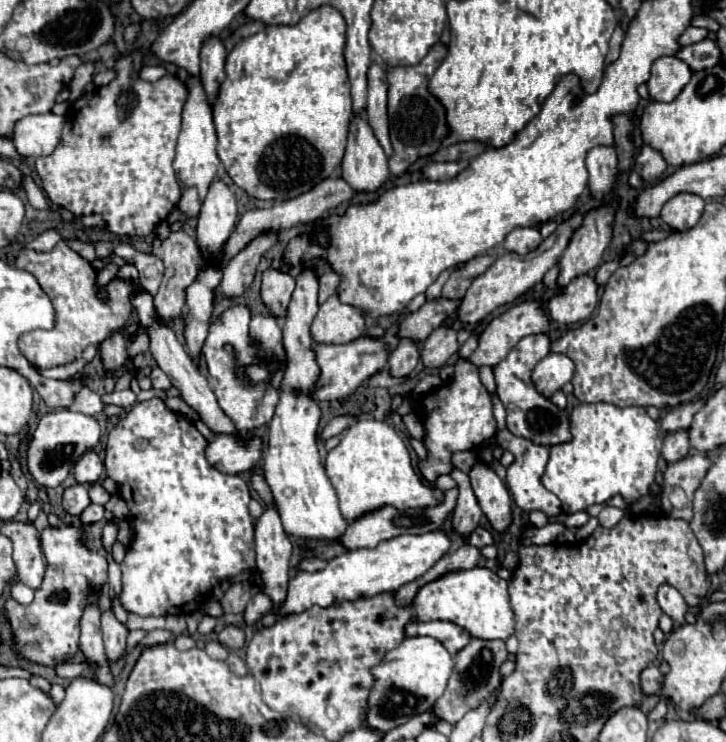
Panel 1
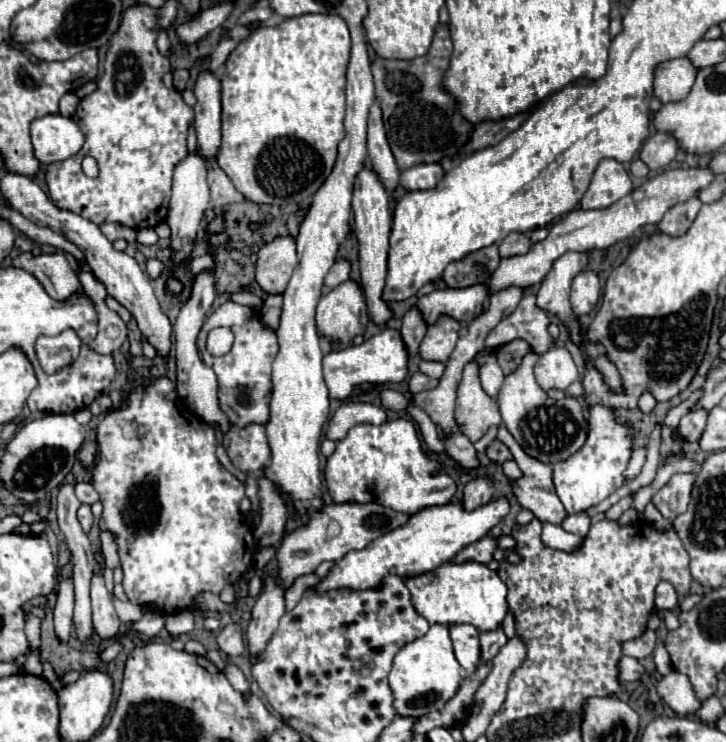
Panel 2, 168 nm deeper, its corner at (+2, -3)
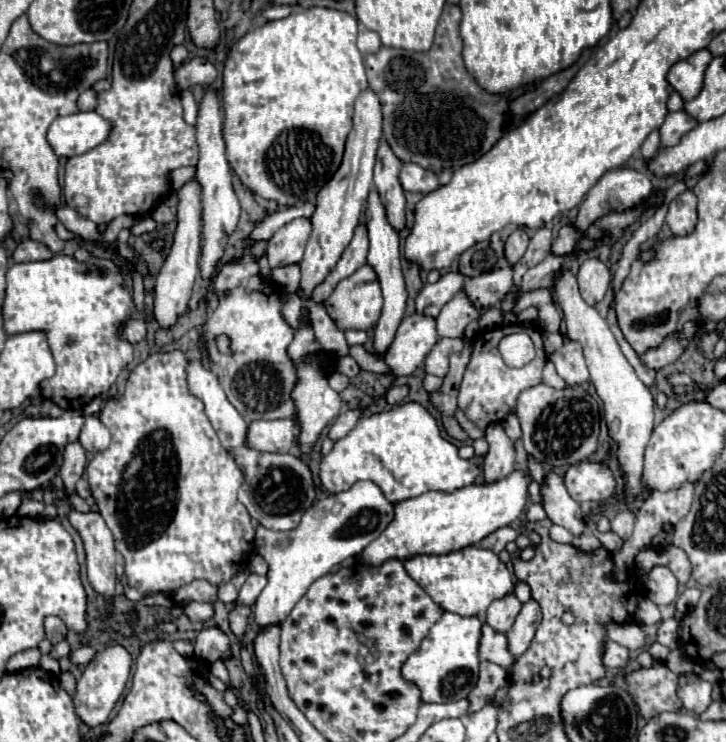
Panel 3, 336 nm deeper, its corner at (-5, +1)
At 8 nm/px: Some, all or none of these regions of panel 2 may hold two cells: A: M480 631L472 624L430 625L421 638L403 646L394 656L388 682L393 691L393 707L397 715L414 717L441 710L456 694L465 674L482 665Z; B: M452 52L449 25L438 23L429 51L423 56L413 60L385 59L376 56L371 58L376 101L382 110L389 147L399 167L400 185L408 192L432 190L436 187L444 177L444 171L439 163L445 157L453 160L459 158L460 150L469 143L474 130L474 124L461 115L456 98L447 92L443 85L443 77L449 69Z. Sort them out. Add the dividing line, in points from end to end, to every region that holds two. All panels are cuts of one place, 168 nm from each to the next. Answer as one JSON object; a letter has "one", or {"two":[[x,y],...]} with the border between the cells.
{"A":{"two":[[450,627],[449,634],[453,653],[465,673]]},"B":{"two":[[438,163],[418,163],[400,171]]}}

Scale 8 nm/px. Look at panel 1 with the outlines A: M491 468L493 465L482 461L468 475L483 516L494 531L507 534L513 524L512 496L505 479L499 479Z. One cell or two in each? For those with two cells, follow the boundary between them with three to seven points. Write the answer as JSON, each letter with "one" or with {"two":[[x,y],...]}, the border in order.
{"A":"one"}

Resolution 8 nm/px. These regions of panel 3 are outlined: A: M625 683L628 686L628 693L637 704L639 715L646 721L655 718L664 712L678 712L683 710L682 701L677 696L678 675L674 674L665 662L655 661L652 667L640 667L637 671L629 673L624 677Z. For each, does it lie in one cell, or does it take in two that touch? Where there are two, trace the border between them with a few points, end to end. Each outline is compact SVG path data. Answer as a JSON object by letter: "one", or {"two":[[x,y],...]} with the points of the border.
{"A":"one"}

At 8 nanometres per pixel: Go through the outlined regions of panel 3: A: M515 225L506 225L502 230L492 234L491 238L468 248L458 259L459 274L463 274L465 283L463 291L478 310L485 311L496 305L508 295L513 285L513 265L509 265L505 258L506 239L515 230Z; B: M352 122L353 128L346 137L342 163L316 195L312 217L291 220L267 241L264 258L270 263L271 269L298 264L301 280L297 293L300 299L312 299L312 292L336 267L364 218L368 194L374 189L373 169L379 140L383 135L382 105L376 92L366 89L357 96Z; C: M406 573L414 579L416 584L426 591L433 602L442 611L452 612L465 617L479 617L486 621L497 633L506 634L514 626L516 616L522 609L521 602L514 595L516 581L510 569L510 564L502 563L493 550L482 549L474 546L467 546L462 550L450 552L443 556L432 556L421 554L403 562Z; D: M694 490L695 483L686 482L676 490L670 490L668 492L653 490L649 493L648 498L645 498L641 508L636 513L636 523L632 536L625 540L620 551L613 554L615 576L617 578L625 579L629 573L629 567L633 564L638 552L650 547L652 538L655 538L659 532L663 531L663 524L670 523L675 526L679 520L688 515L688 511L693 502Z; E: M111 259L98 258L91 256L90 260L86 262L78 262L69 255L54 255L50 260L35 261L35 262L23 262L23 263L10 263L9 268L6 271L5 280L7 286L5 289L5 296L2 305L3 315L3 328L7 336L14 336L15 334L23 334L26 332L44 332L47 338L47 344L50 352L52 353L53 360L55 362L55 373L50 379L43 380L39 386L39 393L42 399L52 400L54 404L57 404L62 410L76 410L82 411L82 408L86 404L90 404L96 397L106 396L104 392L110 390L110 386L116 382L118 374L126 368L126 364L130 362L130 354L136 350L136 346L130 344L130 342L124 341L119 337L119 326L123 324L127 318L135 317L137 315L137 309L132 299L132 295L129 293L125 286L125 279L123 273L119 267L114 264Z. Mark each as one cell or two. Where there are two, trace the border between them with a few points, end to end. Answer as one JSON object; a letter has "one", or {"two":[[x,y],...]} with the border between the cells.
{"A":{"two":[[509,265],[487,272],[466,278]]},"B":{"two":[[309,219],[311,232],[308,235],[298,264]]},"C":{"two":[[512,593],[496,599],[484,612],[483,619]]},"D":"one","E":"one"}

